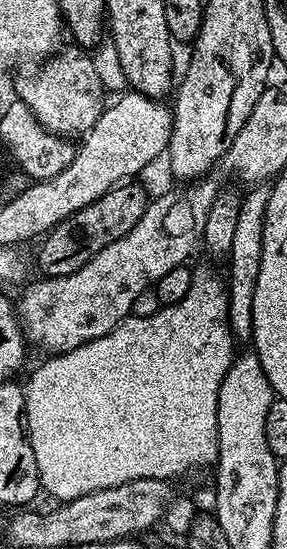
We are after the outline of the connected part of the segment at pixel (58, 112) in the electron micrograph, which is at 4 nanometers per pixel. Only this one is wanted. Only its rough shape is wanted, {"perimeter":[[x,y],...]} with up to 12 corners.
{"perimeter":[[54,51],[16,92],[41,127],[77,138],[107,91],[92,55]]}

